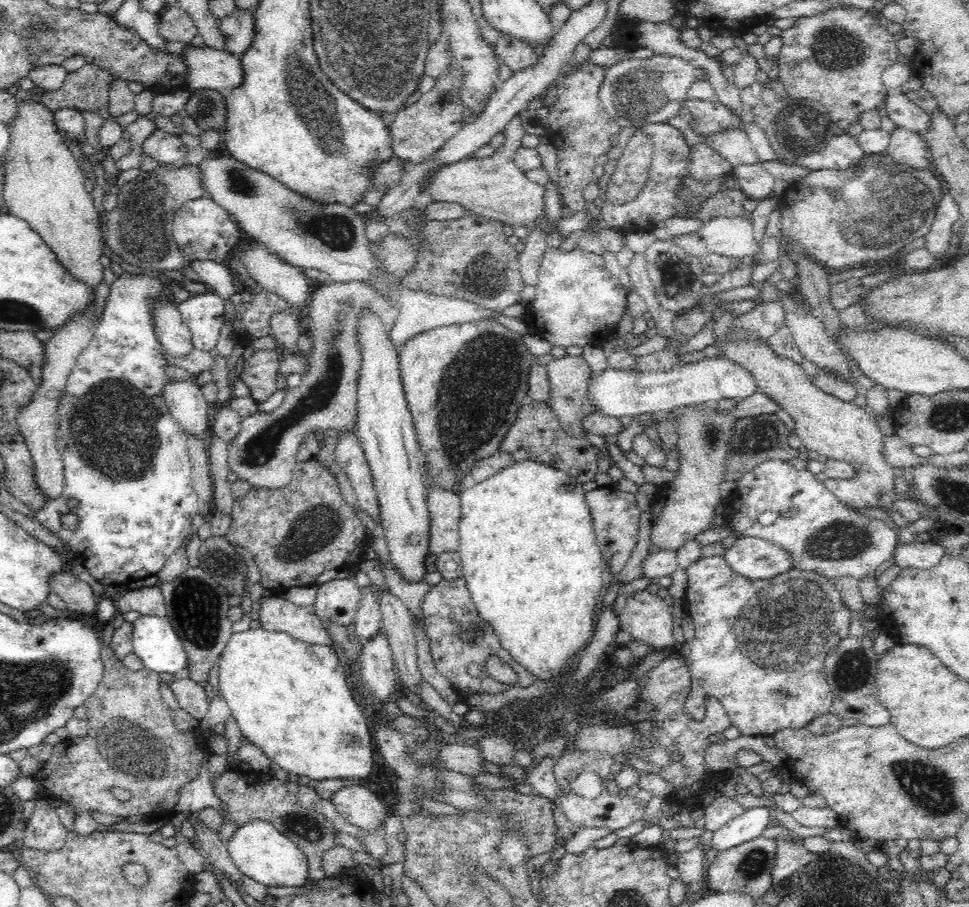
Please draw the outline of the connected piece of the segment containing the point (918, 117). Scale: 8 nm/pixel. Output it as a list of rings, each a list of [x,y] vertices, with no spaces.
[[[888,92],[885,102],[885,109],[888,112],[887,117],[889,119],[891,118],[898,127],[904,127],[912,131],[912,133],[918,133],[927,142],[926,133],[931,123],[929,114],[910,101],[904,95],[904,92]]]

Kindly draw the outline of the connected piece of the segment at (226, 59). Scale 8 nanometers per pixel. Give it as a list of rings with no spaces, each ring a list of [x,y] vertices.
[[[210,47],[184,49],[189,90],[214,89],[225,93],[243,83],[240,55]]]

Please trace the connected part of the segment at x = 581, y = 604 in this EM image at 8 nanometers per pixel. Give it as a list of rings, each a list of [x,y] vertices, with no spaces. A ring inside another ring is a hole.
[[[522,460],[513,462],[500,469],[492,476],[478,482],[472,487],[462,490],[458,495],[461,498],[461,519],[459,522],[459,550],[463,564],[463,578],[465,579],[468,591],[470,591],[473,603],[480,618],[488,622],[498,636],[504,650],[508,650],[510,656],[524,666],[528,672],[534,675],[535,680],[557,680],[562,677],[562,668],[568,664],[570,658],[576,661],[581,657],[585,646],[594,636],[596,628],[596,607],[605,591],[605,584],[602,581],[604,560],[602,551],[598,546],[592,517],[585,501],[585,492],[582,483],[578,482],[567,472],[558,468],[552,468],[550,464],[534,460]]]

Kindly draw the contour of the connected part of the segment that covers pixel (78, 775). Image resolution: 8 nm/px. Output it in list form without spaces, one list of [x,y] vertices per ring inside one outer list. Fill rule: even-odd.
[[[110,644],[102,647],[101,659],[104,663],[103,679],[79,709],[79,718],[86,720],[88,724],[88,731],[82,742],[74,744],[68,740],[55,745],[43,742],[27,749],[28,756],[40,760],[40,767],[31,777],[42,786],[45,793],[62,803],[74,806],[76,816],[99,811],[123,818],[143,815],[154,819],[171,819],[171,813],[180,799],[181,789],[198,776],[203,751],[208,749],[208,737],[200,730],[194,730],[192,733],[180,733],[176,730],[170,715],[173,710],[160,696],[159,672],[146,667],[138,671],[128,669],[114,654]],[[114,786],[128,790],[132,798],[128,802],[116,800],[110,792]]]

